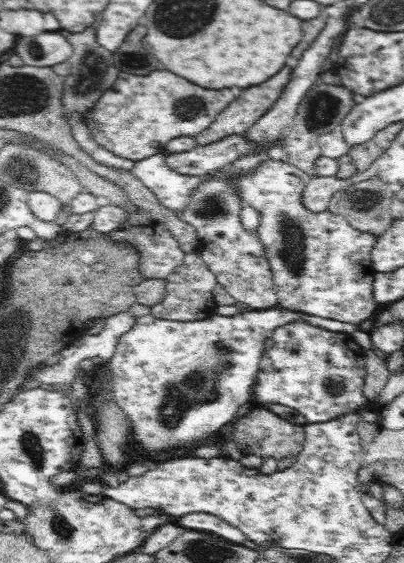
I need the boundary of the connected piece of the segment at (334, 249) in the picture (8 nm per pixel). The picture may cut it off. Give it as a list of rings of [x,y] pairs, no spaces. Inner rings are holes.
[[[274,159],[262,162],[262,165],[260,165],[254,173],[236,175],[236,177],[232,177],[232,179],[230,179],[232,186],[237,189],[237,195],[239,195],[239,198],[242,199],[242,203],[244,203],[244,205],[248,205],[248,207],[254,207],[254,209],[262,215],[262,217],[260,217],[260,227],[256,229],[256,233],[258,233],[258,240],[260,240],[260,244],[264,245],[265,257],[267,258],[269,269],[271,269],[273,277],[273,290],[276,292],[277,300],[279,301],[278,307],[305,313],[307,315],[323,317],[324,319],[333,319],[334,321],[341,321],[342,323],[359,325],[363,321],[374,317],[374,313],[378,311],[379,303],[374,299],[373,295],[373,281],[376,271],[371,266],[370,255],[370,253],[372,253],[372,249],[374,249],[374,245],[376,245],[376,241],[378,241],[378,238],[376,238],[376,235],[354,229],[354,227],[347,222],[347,219],[341,213],[332,214],[327,210],[316,213],[308,210],[308,208],[302,204],[302,193],[304,193],[306,185],[308,185],[310,181],[310,176],[306,176],[304,171],[289,165],[289,163],[284,163],[282,160]]]

